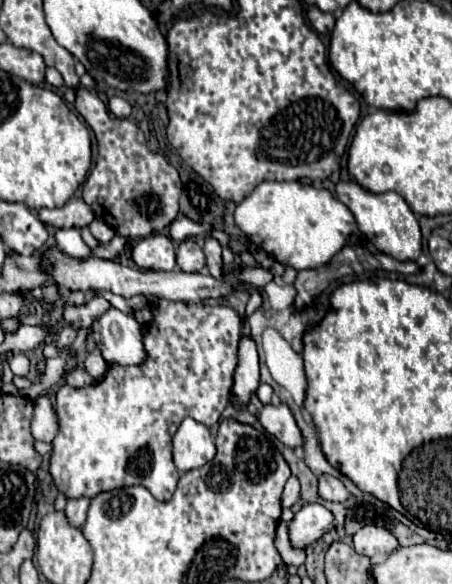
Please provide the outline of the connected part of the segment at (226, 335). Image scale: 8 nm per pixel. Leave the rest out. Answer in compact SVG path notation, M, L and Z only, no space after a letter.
M152 298L150 302L156 304L154 308L154 320L150 324L146 324L146 338L144 338L144 346L148 350L148 358L144 364L140 366L116 366L110 364L108 372L104 374L104 378L96 384L90 384L86 388L70 388L70 386L62 386L58 390L58 398L56 398L56 414L60 420L60 430L52 442L52 456L50 456L50 476L56 484L56 490L60 494L66 496L66 500L74 500L74 498L94 498L100 492L108 492L108 490L116 490L116 488L124 488L124 486L144 486L152 492L154 498L168 502L176 490L178 484L178 468L172 462L172 434L176 432L176 426L180 426L180 422L184 418L194 418L196 422L204 424L204 426L212 426L220 420L222 410L228 404L228 394L232 390L232 374L236 368L236 346L242 338L242 326L240 326L240 318L236 316L234 310L226 308L226 306L204 306L204 304L186 304L186 302L168 302L168 300L160 300L160 298Z

